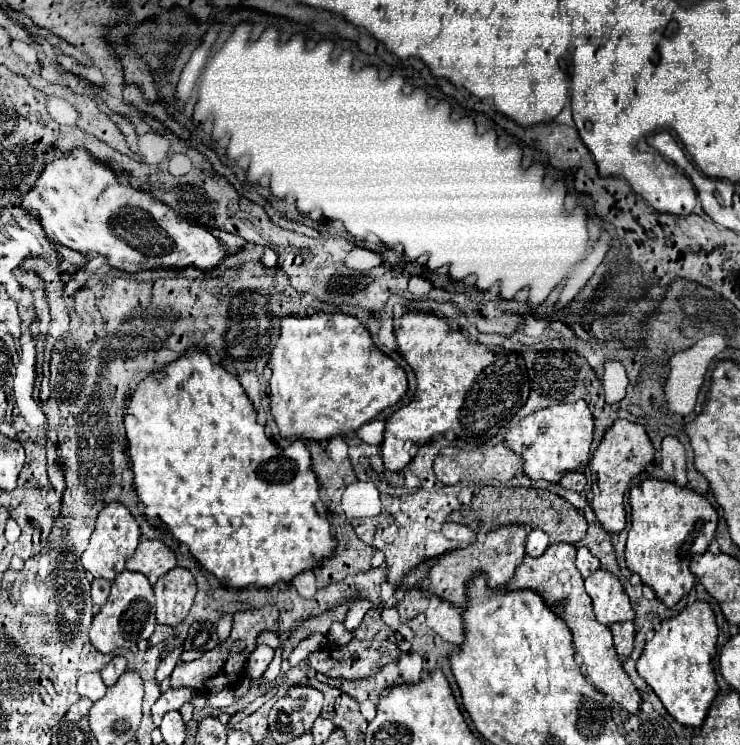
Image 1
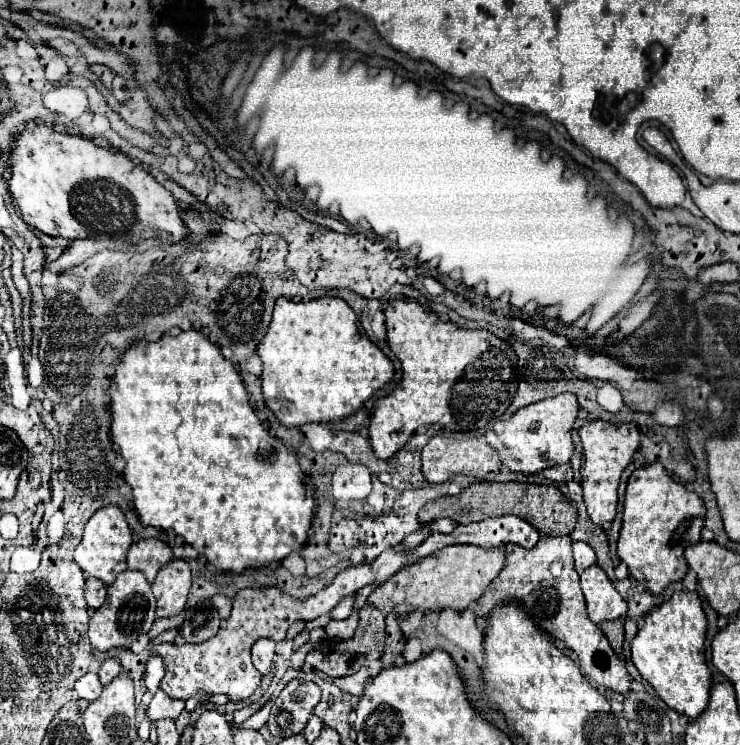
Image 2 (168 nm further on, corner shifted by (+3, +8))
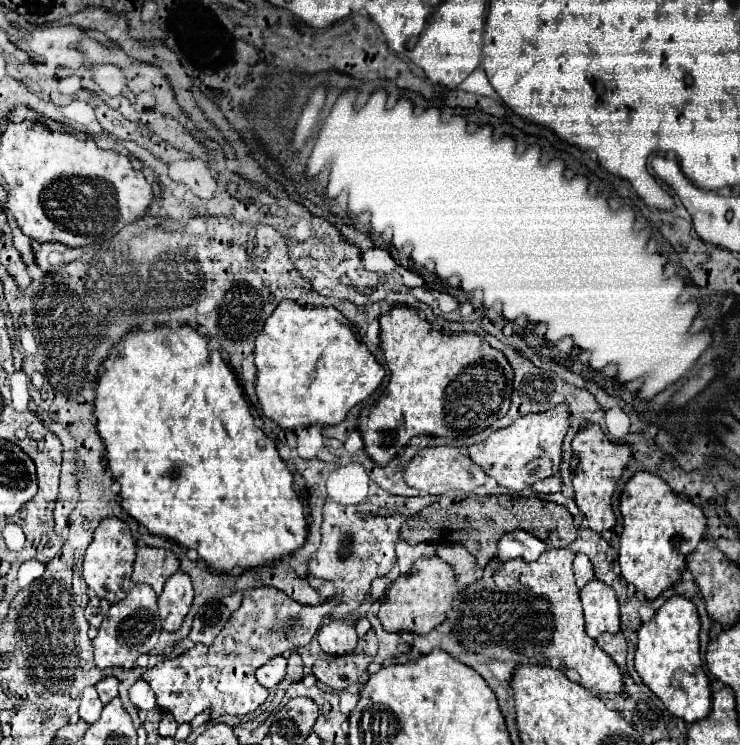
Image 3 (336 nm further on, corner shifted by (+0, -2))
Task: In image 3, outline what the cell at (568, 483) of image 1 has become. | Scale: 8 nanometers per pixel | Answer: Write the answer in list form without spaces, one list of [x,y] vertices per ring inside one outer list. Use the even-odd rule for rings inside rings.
[[[550,476],[550,478],[546,478],[546,480],[534,482],[534,484],[532,484],[532,490],[534,490],[534,492],[542,492],[542,494],[554,494],[554,492],[558,492],[562,486],[564,486],[564,482],[562,482],[560,476]]]

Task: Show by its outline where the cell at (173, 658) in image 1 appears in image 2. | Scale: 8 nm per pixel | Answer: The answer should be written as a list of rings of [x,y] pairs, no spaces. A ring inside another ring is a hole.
[[[151,656],[145,664],[145,674],[143,674],[143,682],[149,694],[155,694],[159,690],[159,682],[163,674],[165,674],[165,668],[161,666],[161,656]]]

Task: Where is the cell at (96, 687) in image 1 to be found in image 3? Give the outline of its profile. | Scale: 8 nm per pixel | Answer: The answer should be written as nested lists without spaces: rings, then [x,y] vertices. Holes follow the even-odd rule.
[[[94,686],[84,688],[80,698],[80,718],[86,720],[88,724],[94,724],[96,718],[100,718],[100,712],[102,712],[102,702],[96,694],[96,688]]]

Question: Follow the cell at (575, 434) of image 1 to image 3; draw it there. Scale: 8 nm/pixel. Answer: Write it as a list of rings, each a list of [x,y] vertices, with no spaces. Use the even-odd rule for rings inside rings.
[[[558,404],[538,414],[524,414],[510,426],[496,430],[484,442],[468,448],[468,456],[482,466],[500,486],[508,490],[524,490],[536,480],[544,480],[560,470],[562,440],[570,426],[570,412],[566,404]]]

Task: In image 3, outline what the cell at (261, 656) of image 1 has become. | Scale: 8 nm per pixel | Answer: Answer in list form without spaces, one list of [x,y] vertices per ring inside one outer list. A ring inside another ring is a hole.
[[[276,656],[276,658],[270,658],[264,666],[260,666],[256,670],[256,678],[262,686],[266,688],[274,688],[286,674],[286,658],[284,656]]]

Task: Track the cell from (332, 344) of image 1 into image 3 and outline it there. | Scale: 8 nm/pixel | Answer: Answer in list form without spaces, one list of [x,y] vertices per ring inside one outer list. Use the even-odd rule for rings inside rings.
[[[284,300],[266,320],[264,330],[256,338],[256,392],[262,412],[272,418],[284,430],[296,430],[300,426],[332,426],[346,420],[352,406],[364,402],[384,380],[384,368],[376,362],[364,342],[352,332],[350,320],[336,308],[300,306],[292,300]]]

